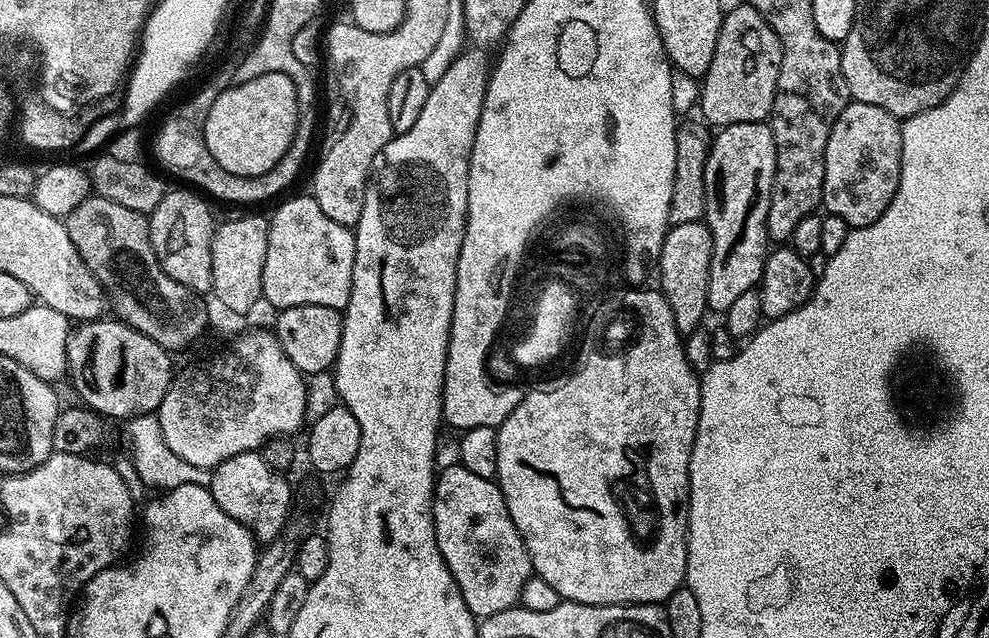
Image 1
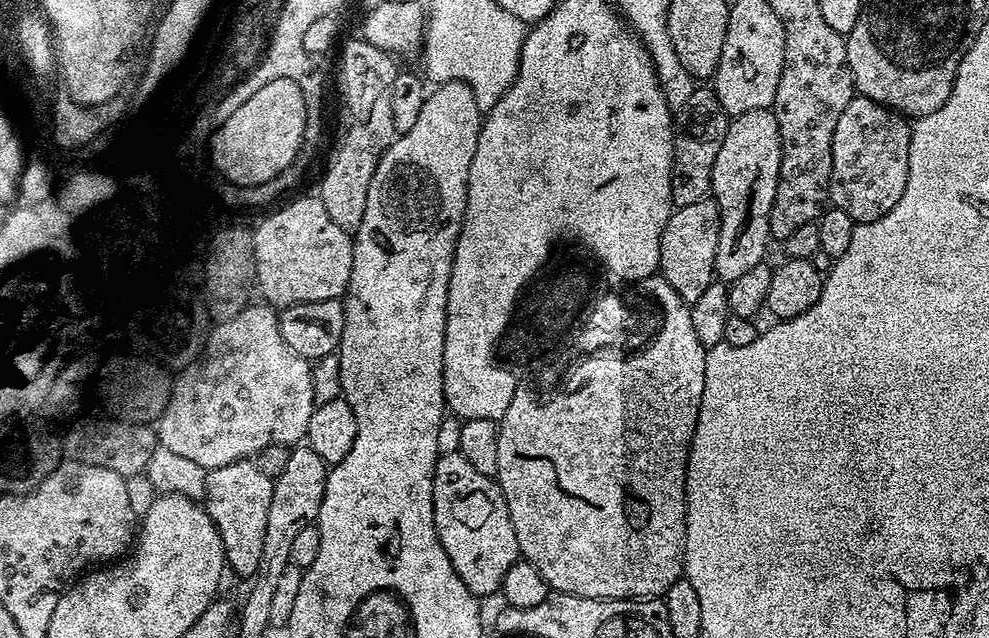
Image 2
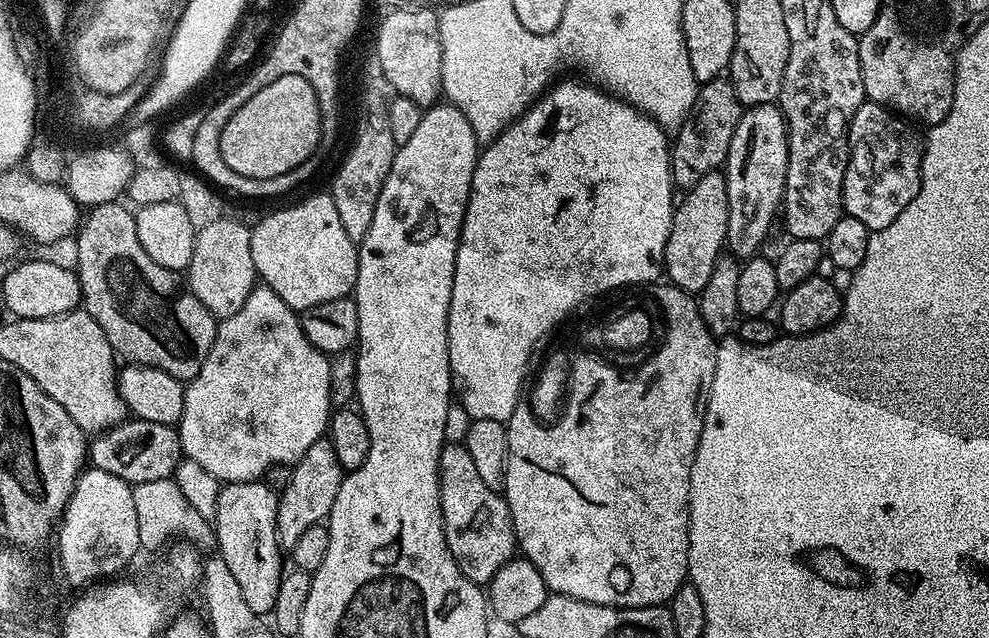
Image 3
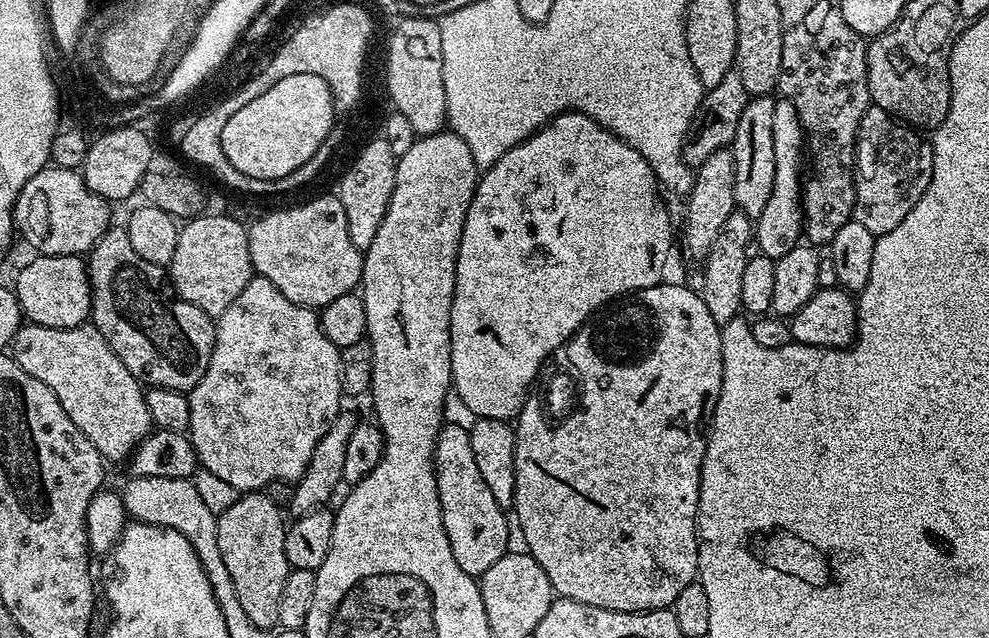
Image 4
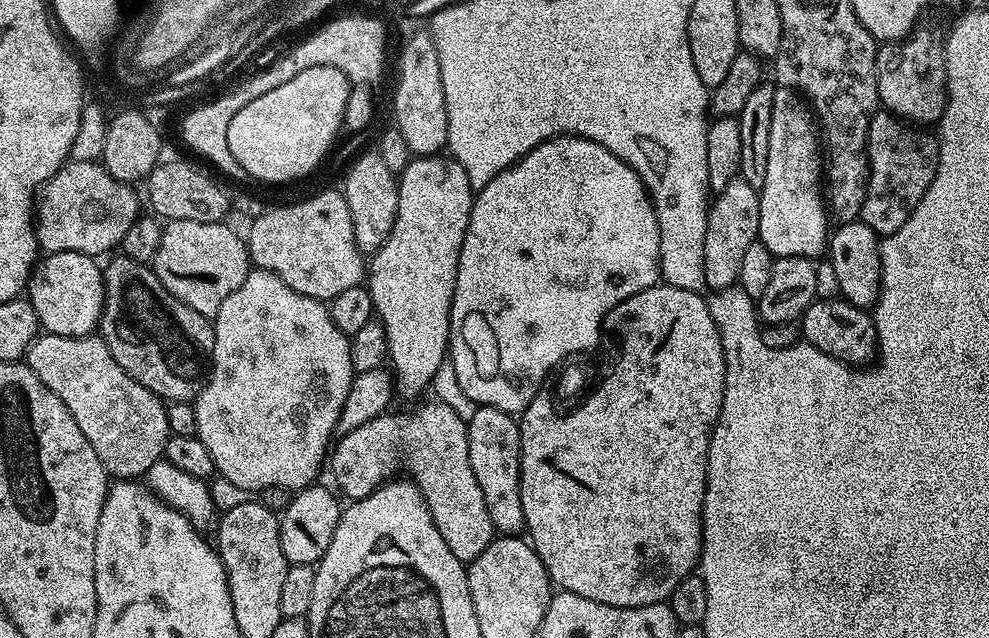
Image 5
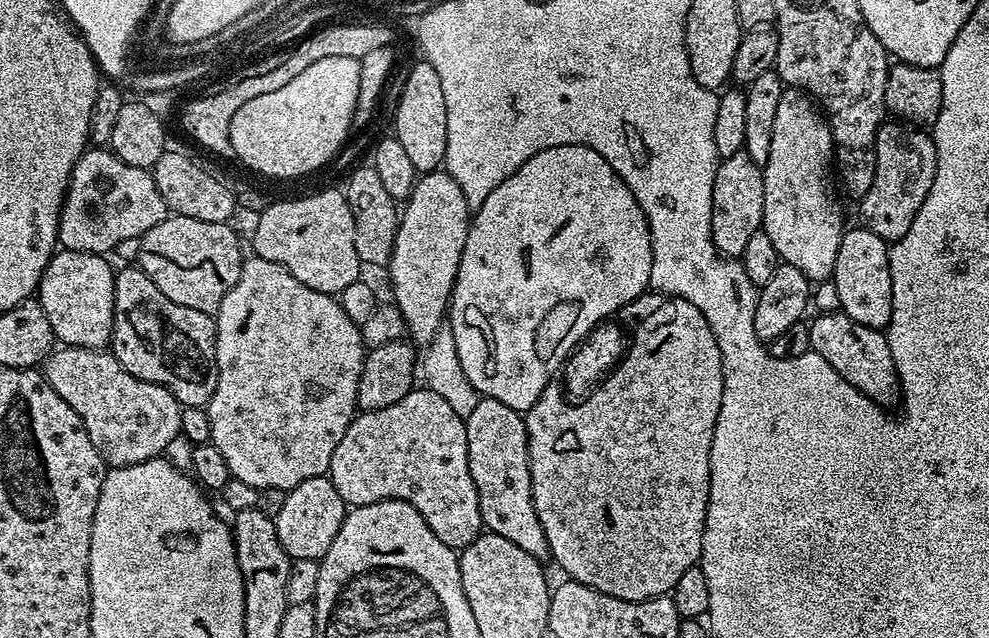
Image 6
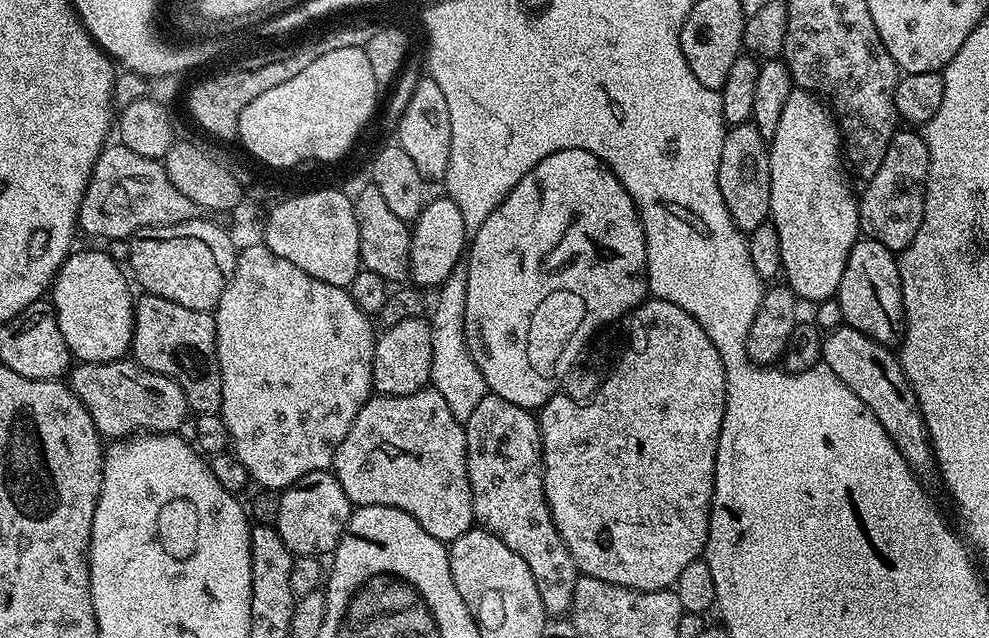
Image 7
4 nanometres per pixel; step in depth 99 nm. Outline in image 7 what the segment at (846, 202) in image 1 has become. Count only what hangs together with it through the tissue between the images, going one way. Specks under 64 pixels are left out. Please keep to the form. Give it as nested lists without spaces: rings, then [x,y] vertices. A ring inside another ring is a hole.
[[[898,130],[892,135],[892,141],[886,146],[886,158],[882,158],[882,166],[878,166],[878,174],[866,181],[864,193],[861,191],[858,196],[861,233],[867,239],[882,242],[882,246],[897,254],[914,242],[914,234],[918,234],[918,226],[922,226],[924,187],[928,181],[928,141],[916,132],[919,131]]]

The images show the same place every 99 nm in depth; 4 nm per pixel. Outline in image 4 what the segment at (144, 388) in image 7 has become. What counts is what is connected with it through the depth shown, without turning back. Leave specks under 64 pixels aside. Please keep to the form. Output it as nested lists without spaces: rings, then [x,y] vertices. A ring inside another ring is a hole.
[[[31,322],[21,323],[18,334],[14,334],[12,339],[10,355],[18,362],[18,366],[22,366],[22,370],[26,370],[26,374],[38,378],[38,382],[46,382],[46,386],[54,390],[54,398],[62,402],[62,410],[70,414],[70,422],[74,422],[74,426],[78,426],[78,430],[82,430],[82,434],[90,438],[90,442],[105,461],[127,461],[138,445],[147,438],[148,433],[153,431],[150,406],[141,381],[130,374],[126,366],[122,366],[118,354],[114,354],[95,324],[85,322],[73,328],[51,328]]]

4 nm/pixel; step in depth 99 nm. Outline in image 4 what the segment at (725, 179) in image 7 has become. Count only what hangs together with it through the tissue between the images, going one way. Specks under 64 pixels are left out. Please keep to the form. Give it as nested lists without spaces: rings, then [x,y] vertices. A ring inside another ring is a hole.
[[[737,210],[726,218],[722,230],[718,230],[718,236],[714,238],[714,244],[710,246],[710,250],[704,255],[702,261],[704,285],[699,285],[698,291],[702,302],[706,302],[706,310],[710,310],[710,314],[713,315],[718,325],[722,326],[726,321],[733,320],[741,315],[742,273],[746,270],[746,262],[753,244],[753,217]]]

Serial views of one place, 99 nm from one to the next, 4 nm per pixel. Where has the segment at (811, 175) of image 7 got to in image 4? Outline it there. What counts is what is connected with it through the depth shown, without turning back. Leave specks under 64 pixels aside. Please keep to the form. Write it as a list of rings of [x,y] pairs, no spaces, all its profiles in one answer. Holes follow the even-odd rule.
[[[780,98],[777,99],[776,105],[774,106],[774,188],[770,190],[770,198],[766,201],[766,207],[762,209],[762,214],[755,217],[754,220],[754,244],[758,249],[759,255],[768,256],[770,259],[776,261],[780,256],[786,254],[792,247],[801,243],[802,237],[804,236],[804,205],[802,203],[802,175],[800,176],[800,152],[802,156],[802,149],[805,147],[806,137],[804,134],[804,127],[800,121],[800,115],[798,110],[794,110],[794,102]]]

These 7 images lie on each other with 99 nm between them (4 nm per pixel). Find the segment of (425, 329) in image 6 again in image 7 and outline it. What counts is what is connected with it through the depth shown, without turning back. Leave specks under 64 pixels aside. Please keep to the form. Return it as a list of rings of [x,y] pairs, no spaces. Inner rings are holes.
[[[440,194],[437,200],[429,199],[425,203],[420,217],[411,225],[410,231],[412,241],[410,242],[408,276],[411,283],[421,289],[435,289],[458,267],[465,255],[466,233],[462,214],[459,213],[458,206],[454,206],[454,202],[448,199],[447,195]]]

